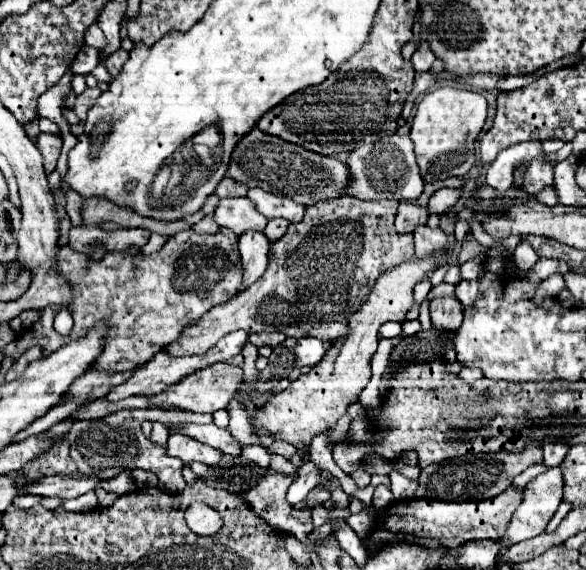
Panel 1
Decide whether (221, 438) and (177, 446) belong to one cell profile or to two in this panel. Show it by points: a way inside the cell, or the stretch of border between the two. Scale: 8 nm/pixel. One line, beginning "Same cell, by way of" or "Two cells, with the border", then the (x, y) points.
Two cells, with the border (180, 432), (205, 445), (219, 449), (219, 451), (225, 454), (225, 457)

